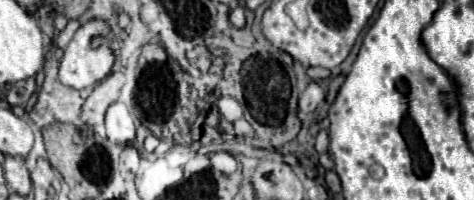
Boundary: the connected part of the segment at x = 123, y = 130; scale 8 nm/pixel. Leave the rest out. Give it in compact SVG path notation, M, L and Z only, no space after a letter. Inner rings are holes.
M114 102L106 110L106 134L110 140L118 142L120 146L128 142L136 142L134 120L122 102Z

